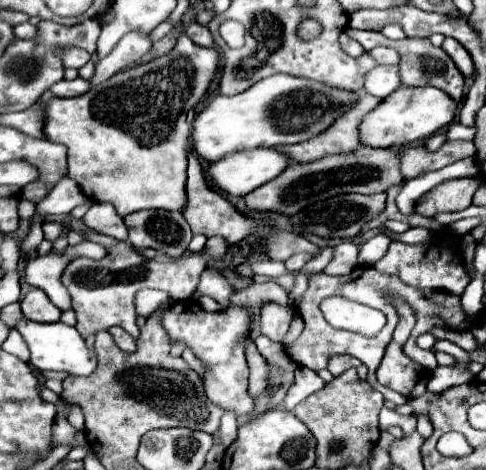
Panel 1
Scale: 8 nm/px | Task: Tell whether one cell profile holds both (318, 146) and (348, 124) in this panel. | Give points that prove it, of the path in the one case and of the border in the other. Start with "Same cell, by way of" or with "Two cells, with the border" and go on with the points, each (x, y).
Same cell, by way of (334, 132)

